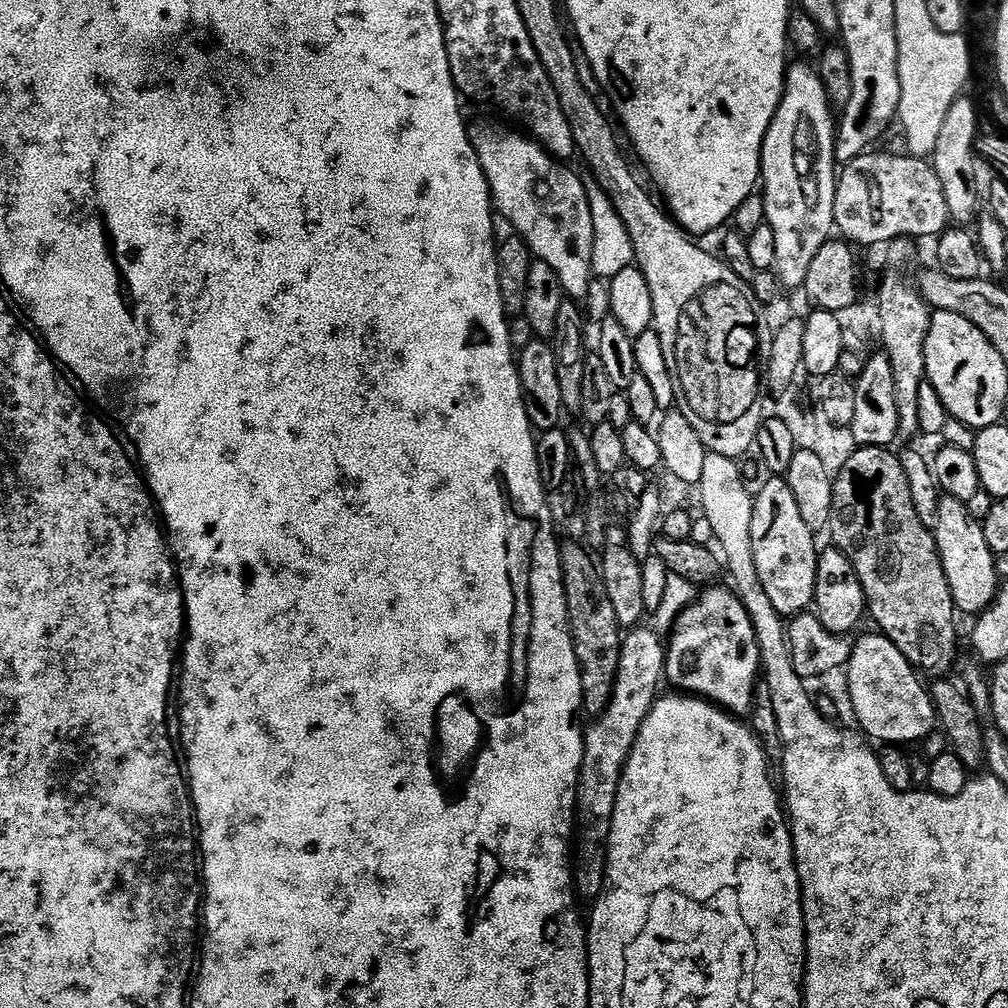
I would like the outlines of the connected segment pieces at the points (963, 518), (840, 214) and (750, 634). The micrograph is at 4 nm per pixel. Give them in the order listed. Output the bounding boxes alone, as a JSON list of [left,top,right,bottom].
[[934,494,998,613],[834,150,951,246],[664,586,761,718]]

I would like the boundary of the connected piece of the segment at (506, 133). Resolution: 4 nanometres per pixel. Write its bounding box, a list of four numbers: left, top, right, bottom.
[468,124,594,298]

